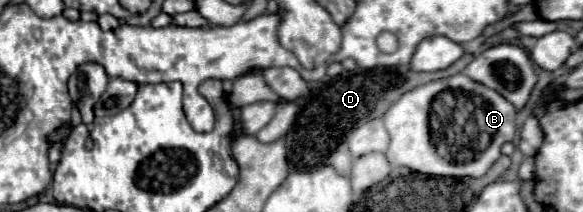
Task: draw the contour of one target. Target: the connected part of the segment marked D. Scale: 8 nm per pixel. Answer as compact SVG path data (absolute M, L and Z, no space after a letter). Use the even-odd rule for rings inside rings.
M463 55L451 67L433 71L433 73L415 73L407 67L391 67L391 69L373 69L373 71L359 71L347 73L333 79L321 81L321 87L311 89L311 93L299 101L301 109L293 129L287 133L287 161L291 171L313 171L323 165L333 165L329 161L331 153L339 147L341 139L347 131L351 131L361 119L381 117L389 105L393 105L403 93L425 85L435 79L445 79L455 73L461 73L465 65L473 61L473 55ZM321 119L321 127L319 127Z

